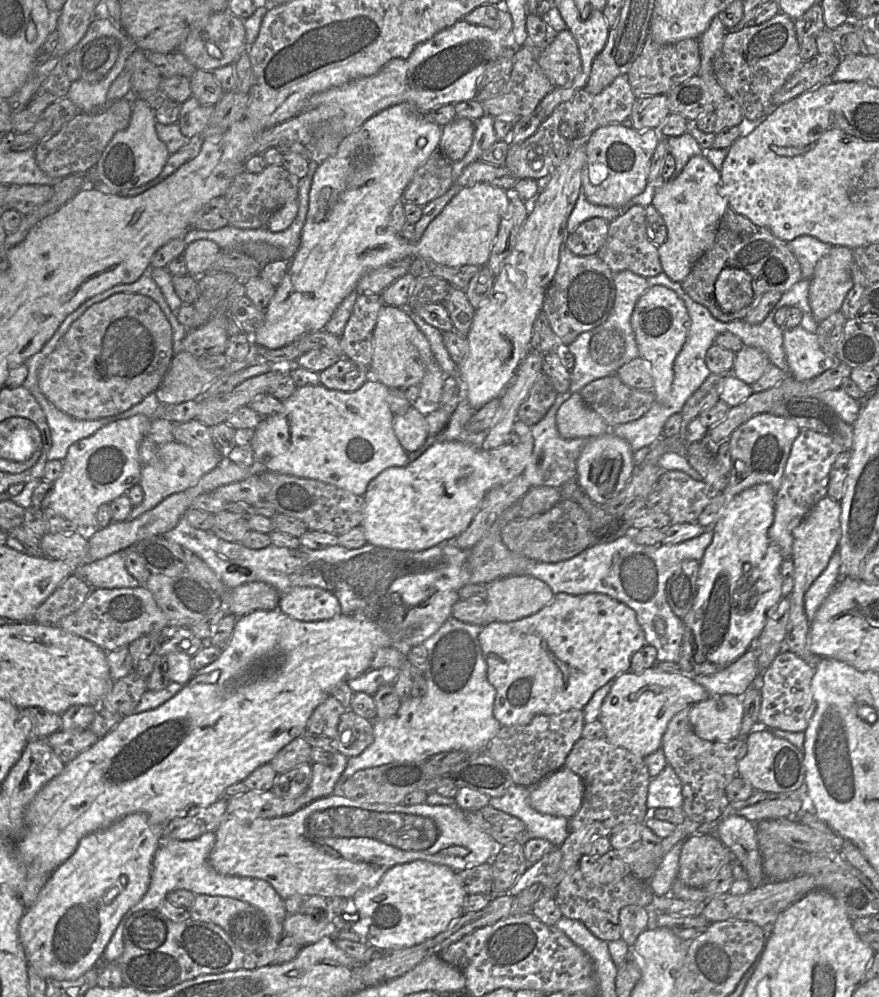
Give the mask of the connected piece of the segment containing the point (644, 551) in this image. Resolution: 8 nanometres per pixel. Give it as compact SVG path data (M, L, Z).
M706 528L701 535L695 538L677 544L652 546L637 544L631 534L626 534L610 543L591 545L582 553L568 560L557 563L533 562L533 565L526 570L526 574L545 582L554 594L582 595L601 593L626 604L636 612L637 621L645 632L646 644L657 649L657 661L678 663L680 660L684 627L682 620L674 614L666 600L666 583L684 560L692 559L700 562L712 539L713 531L711 528Z

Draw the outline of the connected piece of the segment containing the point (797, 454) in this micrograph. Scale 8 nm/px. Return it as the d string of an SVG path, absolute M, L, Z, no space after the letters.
M801 429L794 440L782 475L781 486L775 494L774 520L768 529L769 539L780 548L784 557L792 557L793 530L802 522L810 509L827 495L829 472L842 451L842 447L830 437L810 429Z

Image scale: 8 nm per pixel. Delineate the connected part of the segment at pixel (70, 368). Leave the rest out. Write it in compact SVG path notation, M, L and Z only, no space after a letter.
M116 293L93 304L70 325L40 366L38 385L61 412L79 420L99 420L123 413L155 393L174 356L172 327L159 304L145 295Z

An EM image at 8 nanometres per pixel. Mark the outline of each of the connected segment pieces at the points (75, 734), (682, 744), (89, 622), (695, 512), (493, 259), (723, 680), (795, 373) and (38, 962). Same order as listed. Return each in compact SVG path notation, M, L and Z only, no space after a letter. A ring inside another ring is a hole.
M90 729L81 731L59 730L51 734L46 742L66 765L79 754L93 746L99 737Z
M688 704L672 717L662 737L661 749L681 781L682 809L686 817L704 824L718 820L729 805L726 788L738 776L738 764L747 752L747 736L739 735L729 742L711 742L699 738L690 723L690 712L694 705Z
M145 587L119 589L93 589L82 606L65 616L57 625L62 630L78 635L105 652L129 646L133 641L151 631L161 631L170 625L157 605L152 593Z
M679 470L663 471L658 482L666 485L670 495L670 524L696 522L714 495L703 480L695 480Z
M514 189L506 191L509 206L501 219L498 234L486 264L495 277L499 275L503 261L513 250L517 236L528 216L525 200Z
M749 648L725 669L713 675L695 675L693 680L711 696L732 694L742 697L758 675L758 650Z
M800 325L783 330L783 348L789 366L788 375L799 381L812 379L834 365L834 359L819 346L817 334Z
M131 814L80 840L74 854L50 875L35 904L26 908L19 922L19 939L28 967L48 981L75 980L102 961L122 918L149 889L153 858L162 843L161 828L163 826L155 825L145 814ZM115 886L121 888L120 893L110 904L104 904L103 896Z

